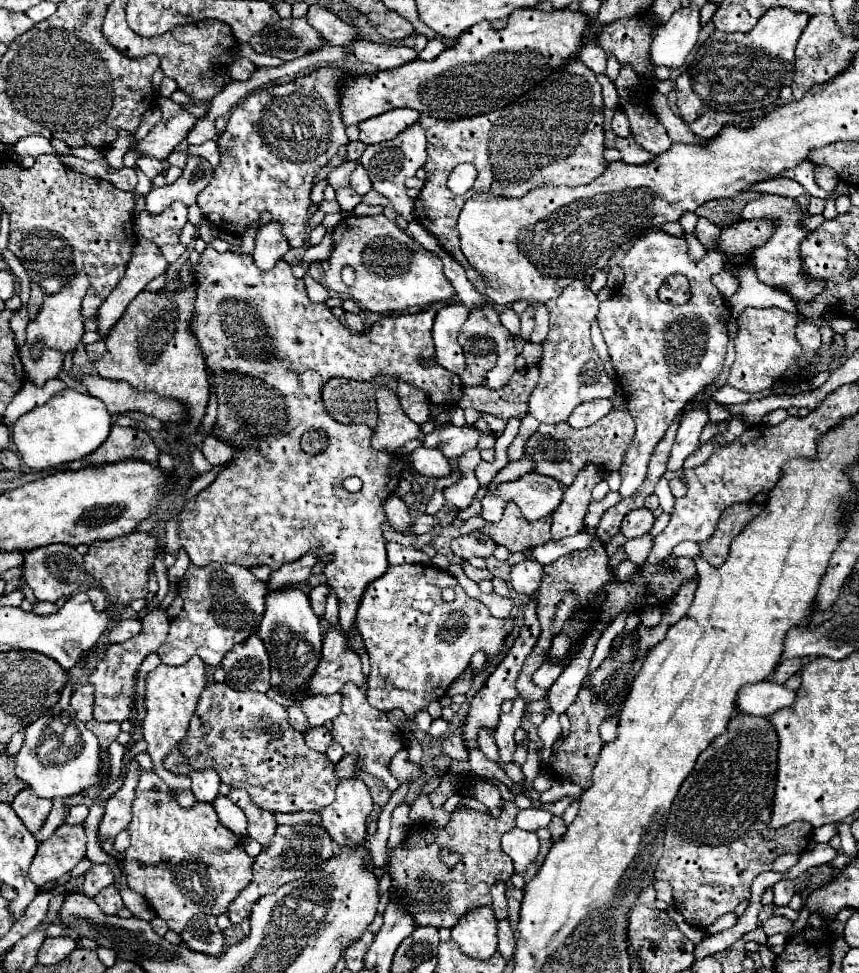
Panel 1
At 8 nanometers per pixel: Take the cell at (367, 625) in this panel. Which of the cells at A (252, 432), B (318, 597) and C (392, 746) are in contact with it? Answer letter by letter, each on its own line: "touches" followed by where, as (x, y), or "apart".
A: touches (362, 596)
B: apart
C: touches (373, 705)

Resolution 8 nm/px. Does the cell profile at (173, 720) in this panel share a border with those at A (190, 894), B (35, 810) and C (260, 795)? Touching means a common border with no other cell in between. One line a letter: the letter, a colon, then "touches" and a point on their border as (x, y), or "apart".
A: touches (162, 779)
B: apart
C: touches (192, 714)

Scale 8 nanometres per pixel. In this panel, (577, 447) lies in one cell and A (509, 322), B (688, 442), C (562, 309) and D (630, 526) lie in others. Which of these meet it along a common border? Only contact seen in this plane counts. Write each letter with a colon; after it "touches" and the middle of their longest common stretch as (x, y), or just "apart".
A: apart
B: apart
C: touches (553, 423)
D: apart

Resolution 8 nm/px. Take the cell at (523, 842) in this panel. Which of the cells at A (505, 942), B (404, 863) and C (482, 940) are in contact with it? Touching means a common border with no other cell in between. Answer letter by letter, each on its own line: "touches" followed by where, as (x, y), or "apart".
A: apart
B: touches (504, 851)
C: apart

